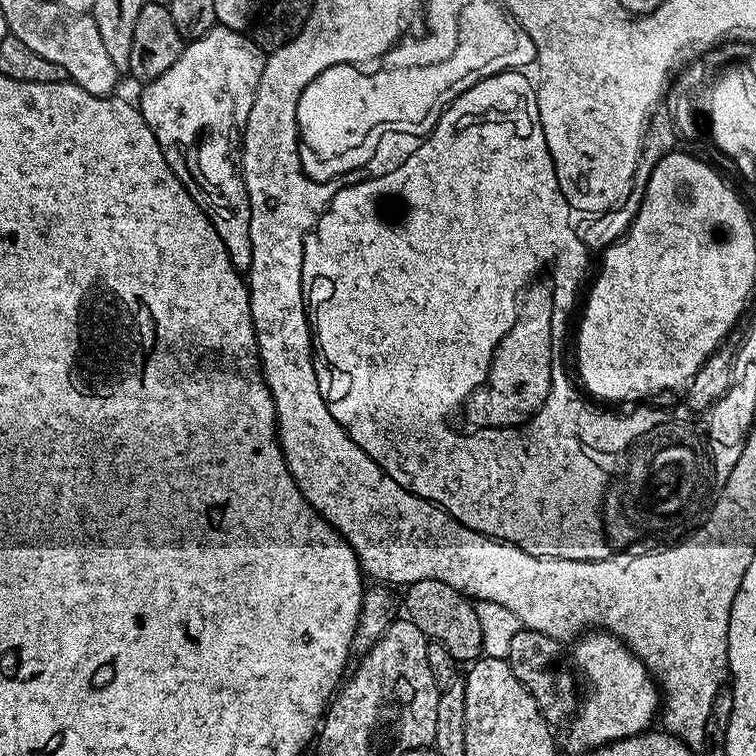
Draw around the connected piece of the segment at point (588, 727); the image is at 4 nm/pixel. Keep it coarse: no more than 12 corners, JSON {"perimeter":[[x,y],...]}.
{"perimeter":[[603,630],[581,635],[588,679],[562,740],[588,754],[649,731],[662,697]]}

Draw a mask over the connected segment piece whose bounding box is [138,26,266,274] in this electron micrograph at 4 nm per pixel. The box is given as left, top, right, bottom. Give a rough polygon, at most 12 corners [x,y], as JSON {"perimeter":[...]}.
{"perimeter":[[211,28],[138,99],[247,273],[244,127],[266,59]]}

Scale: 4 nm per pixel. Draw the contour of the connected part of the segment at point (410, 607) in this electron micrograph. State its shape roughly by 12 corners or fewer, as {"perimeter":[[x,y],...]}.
{"perimeter":[[441,580],[407,585],[406,618],[458,662],[480,659],[475,603]]}

